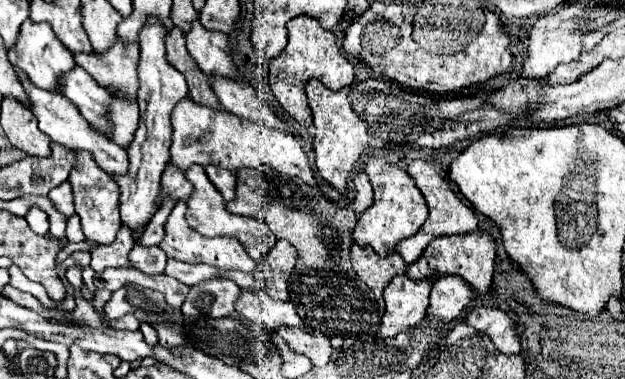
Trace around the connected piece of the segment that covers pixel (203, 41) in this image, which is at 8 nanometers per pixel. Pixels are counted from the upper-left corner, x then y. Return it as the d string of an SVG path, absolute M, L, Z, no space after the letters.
M195 20L191 32L185 34L185 40L189 54L205 74L219 74L219 76L241 80L229 56L231 48L225 34L209 32L207 28L201 26L199 20Z

